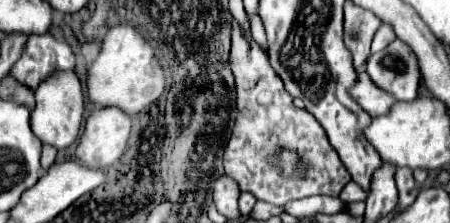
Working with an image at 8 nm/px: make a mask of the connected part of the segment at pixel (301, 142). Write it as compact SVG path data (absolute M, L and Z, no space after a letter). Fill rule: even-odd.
M233 24L233 44L231 44L231 68L237 86L237 126L225 146L223 166L225 174L233 178L241 192L251 192L257 200L283 206L295 198L307 196L331 196L337 198L345 184L351 180L339 154L333 150L325 138L325 130L307 110L295 108L293 98L283 88L281 78L269 66L267 54L253 42L243 38L237 24ZM275 148L293 148L307 162L309 168L303 178L281 178L279 170L273 168L267 158Z

